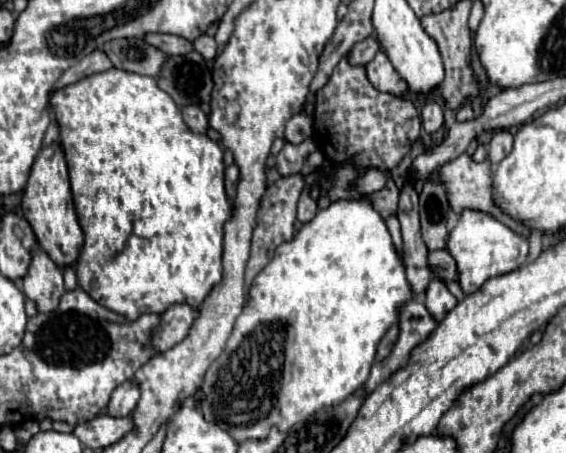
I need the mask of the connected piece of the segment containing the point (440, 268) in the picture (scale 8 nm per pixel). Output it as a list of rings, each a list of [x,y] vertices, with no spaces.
[[[434,251],[428,253],[428,257],[430,257],[430,269],[438,273],[440,279],[456,281],[456,263],[448,251]]]

